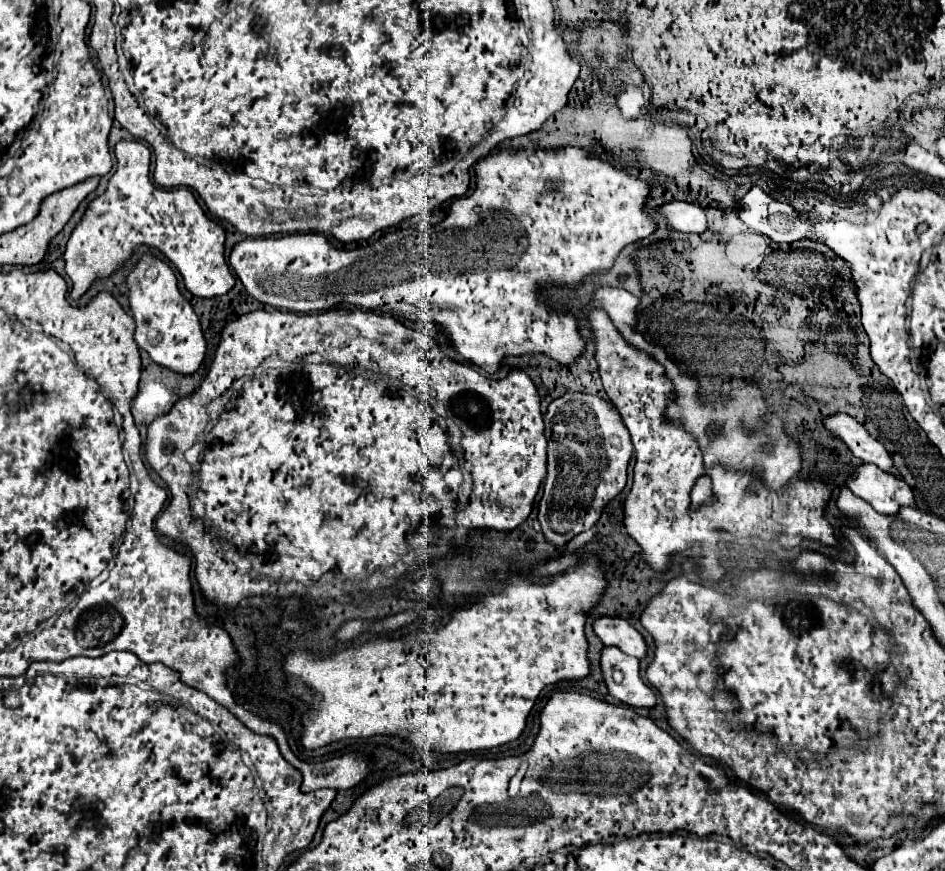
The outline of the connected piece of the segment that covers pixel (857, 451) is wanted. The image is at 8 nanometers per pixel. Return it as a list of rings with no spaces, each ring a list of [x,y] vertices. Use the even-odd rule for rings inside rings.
[[[837,413],[827,417],[823,423],[833,435],[841,437],[847,443],[847,447],[857,459],[861,459],[863,463],[873,463],[879,469],[895,475],[897,479],[903,479],[899,469],[893,465],[893,459],[887,453],[887,449],[875,437],[871,437],[867,429],[861,423],[857,423],[853,417],[845,413]]]

